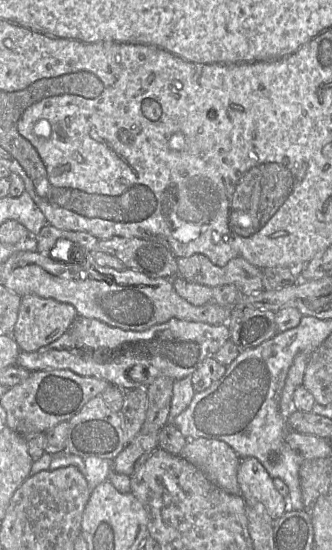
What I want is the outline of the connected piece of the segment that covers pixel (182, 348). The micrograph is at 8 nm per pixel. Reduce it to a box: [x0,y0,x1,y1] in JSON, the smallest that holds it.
[16,315,230,391]

